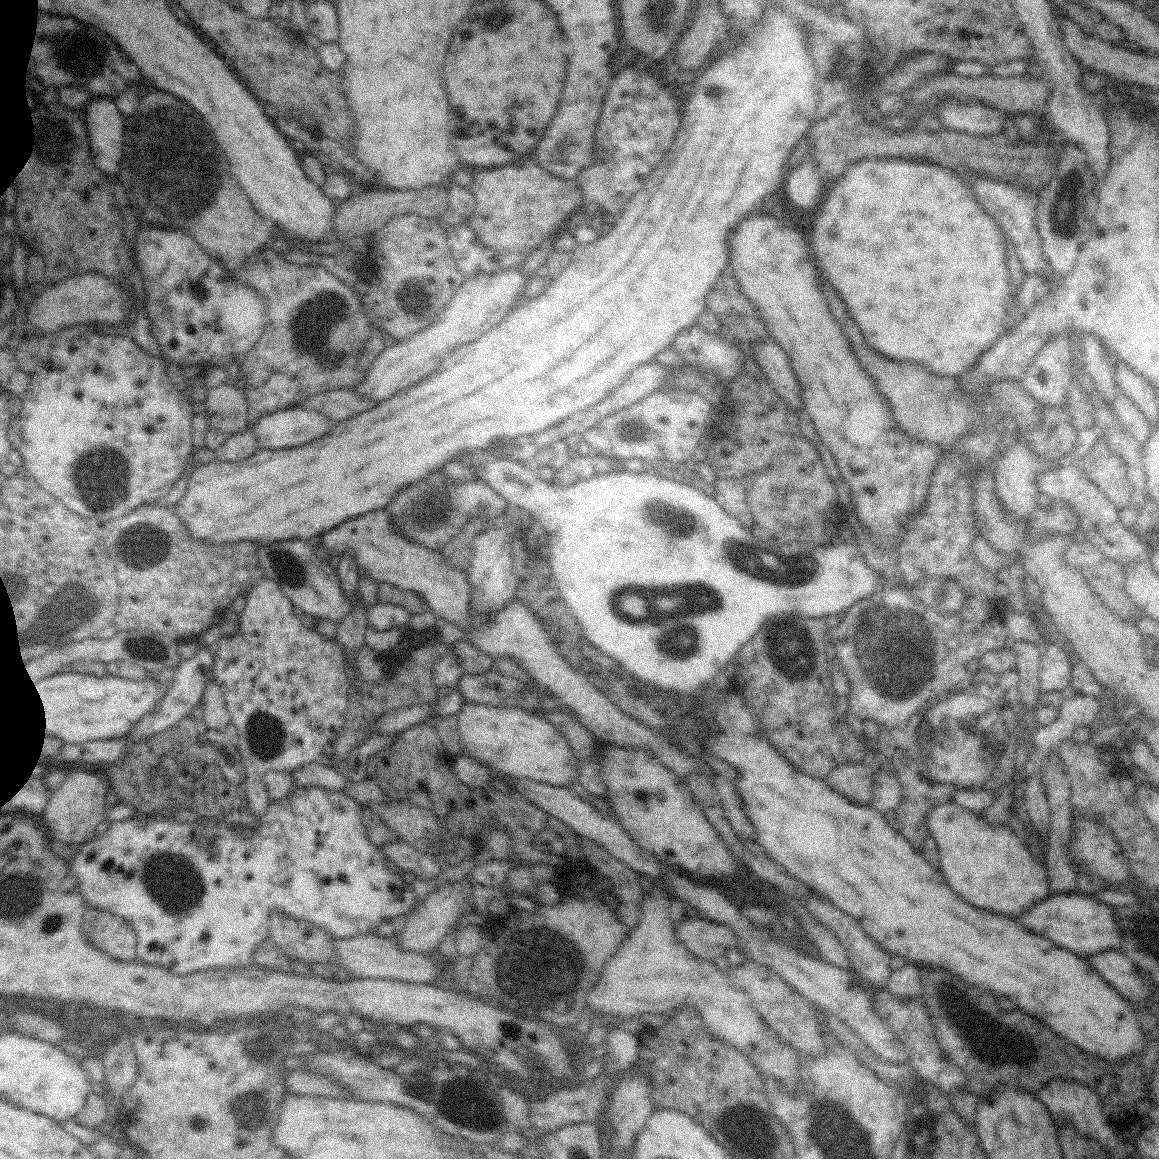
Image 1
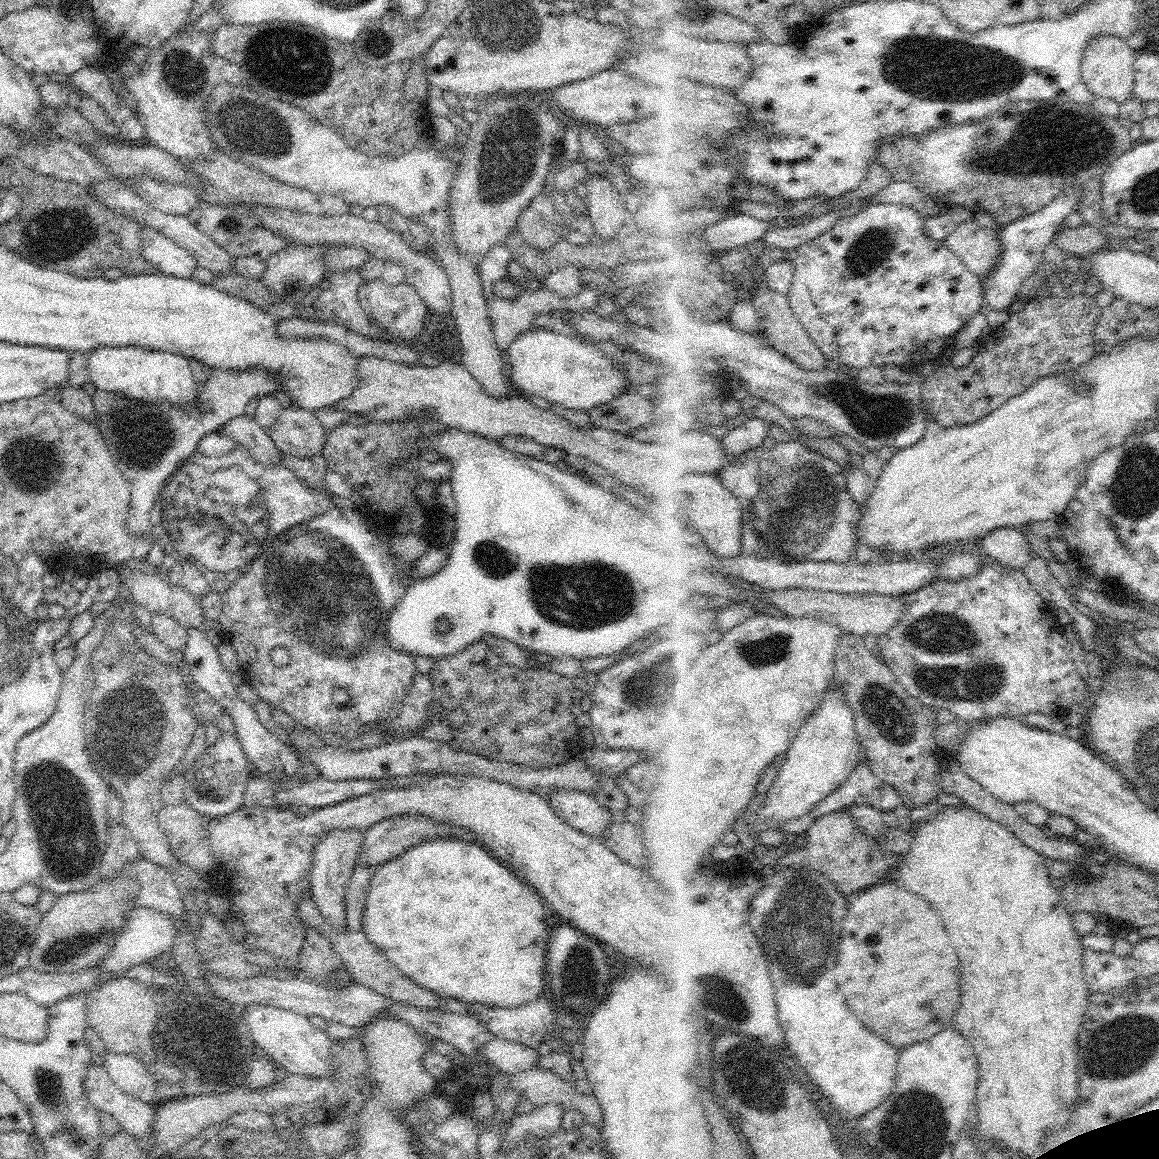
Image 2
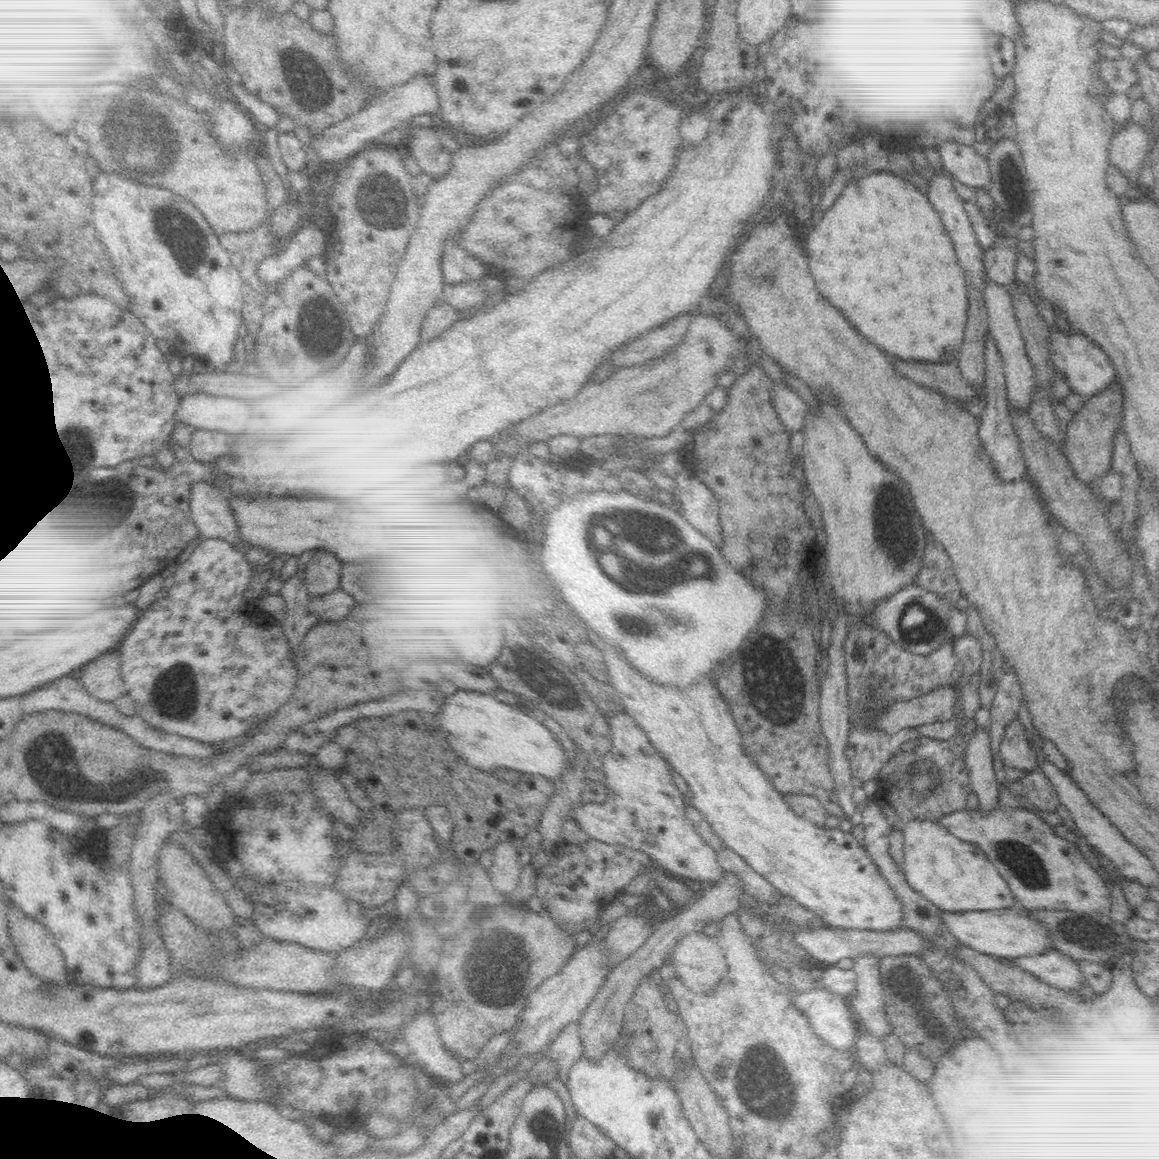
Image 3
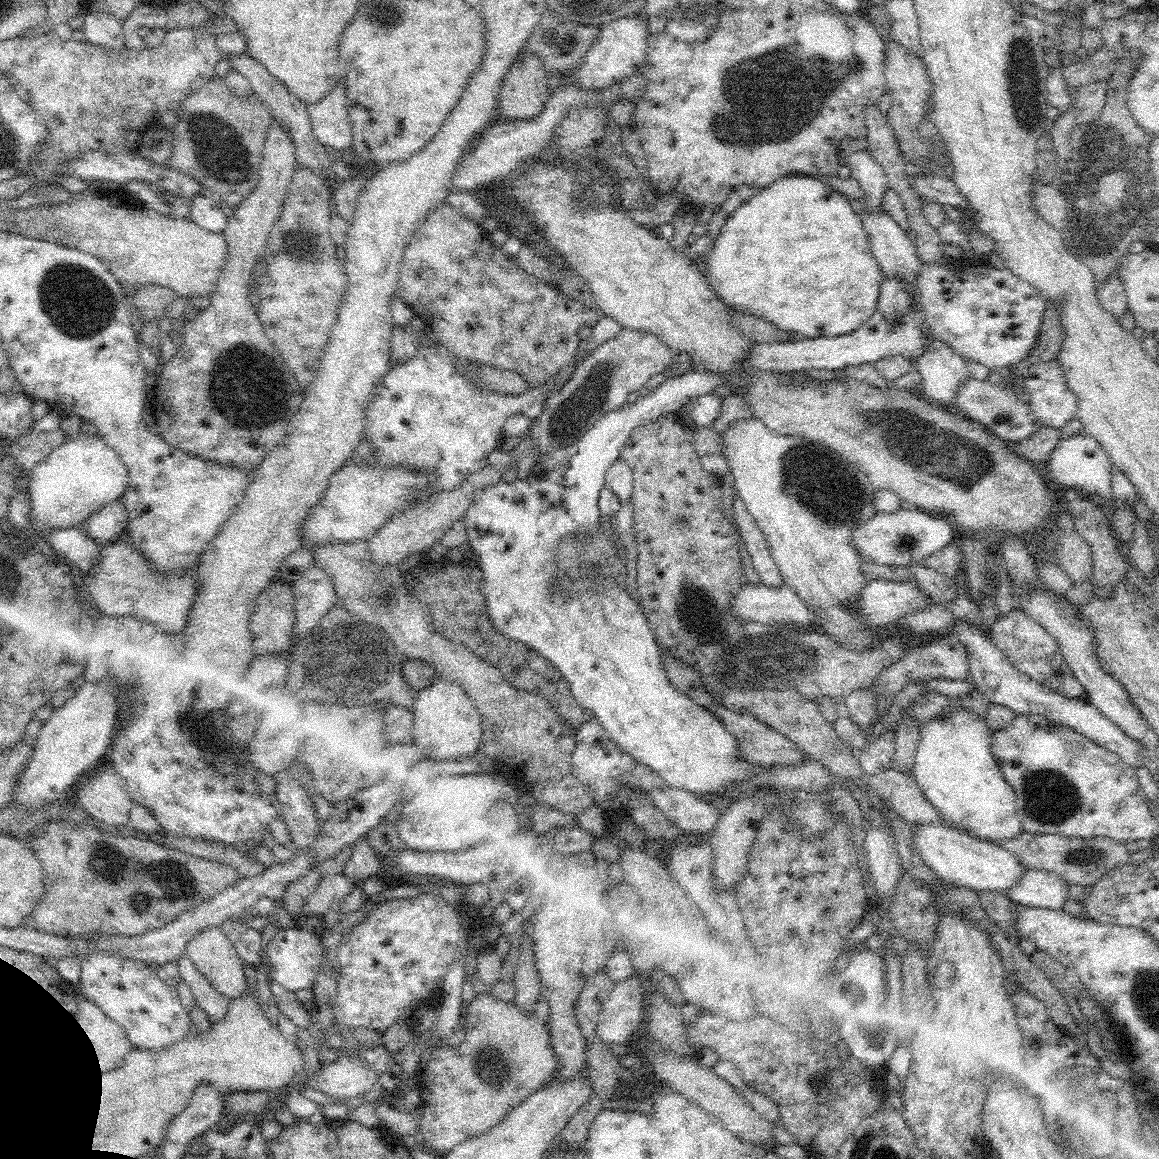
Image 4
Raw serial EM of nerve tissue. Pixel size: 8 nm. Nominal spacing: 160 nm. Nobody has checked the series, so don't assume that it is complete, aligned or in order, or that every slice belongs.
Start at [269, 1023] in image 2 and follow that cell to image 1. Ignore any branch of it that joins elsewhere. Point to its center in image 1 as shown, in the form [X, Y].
[1075, 111]

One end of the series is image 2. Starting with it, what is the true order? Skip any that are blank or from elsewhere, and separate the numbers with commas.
2, 1, 3, 4

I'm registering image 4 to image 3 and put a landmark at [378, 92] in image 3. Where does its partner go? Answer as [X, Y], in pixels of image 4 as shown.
[283, 140]

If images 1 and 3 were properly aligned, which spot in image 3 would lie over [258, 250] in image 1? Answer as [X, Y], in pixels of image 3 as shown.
[227, 221]

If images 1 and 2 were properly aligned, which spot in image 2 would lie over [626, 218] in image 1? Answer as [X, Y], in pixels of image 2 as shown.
[719, 866]

